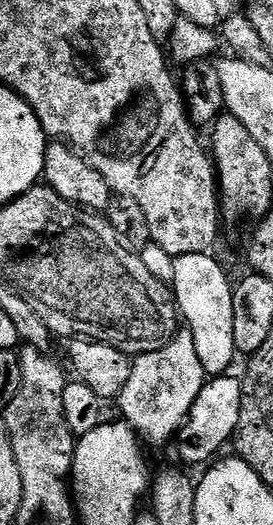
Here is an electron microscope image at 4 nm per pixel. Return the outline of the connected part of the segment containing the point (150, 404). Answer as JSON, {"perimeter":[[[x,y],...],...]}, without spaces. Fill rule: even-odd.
{"perimeter":[[[182,328],[164,348],[137,355],[131,361],[128,384],[124,386],[124,392],[118,395],[116,405],[122,409],[121,417],[135,434],[147,443],[150,441],[154,446],[162,446],[169,438],[171,441],[186,423],[207,381],[192,332]]]}

